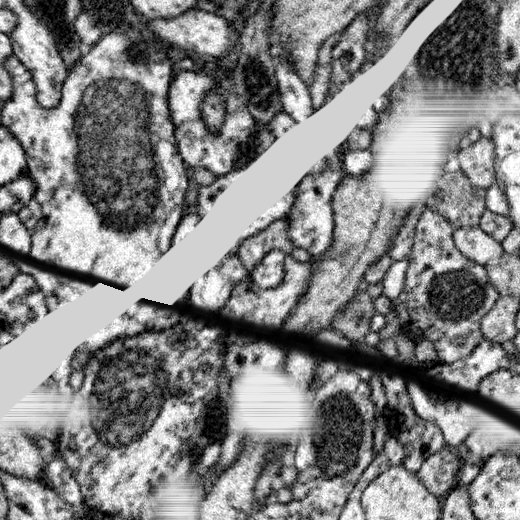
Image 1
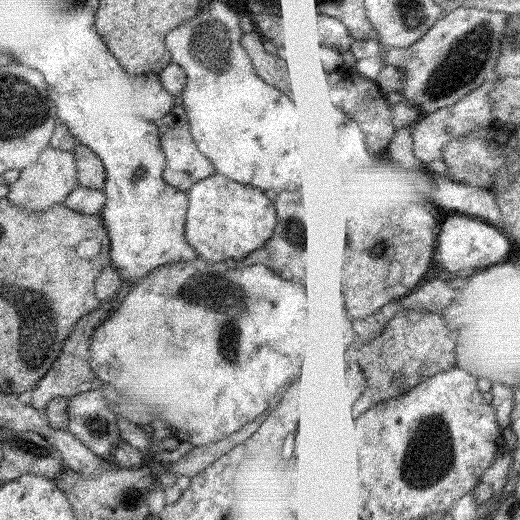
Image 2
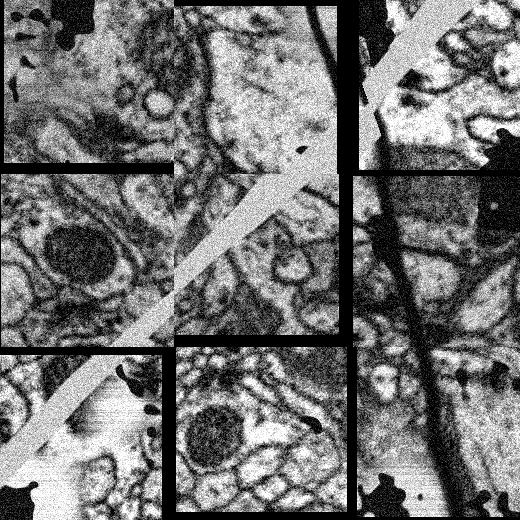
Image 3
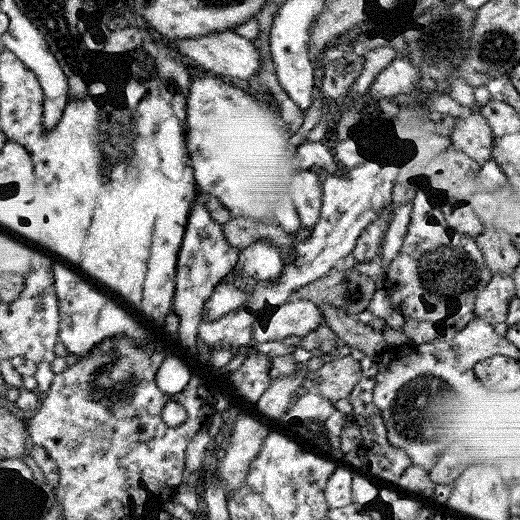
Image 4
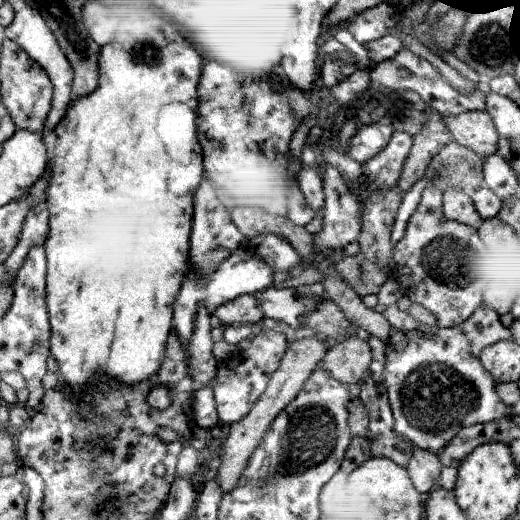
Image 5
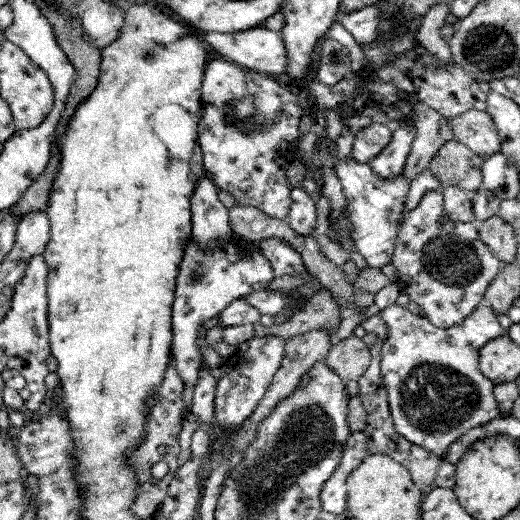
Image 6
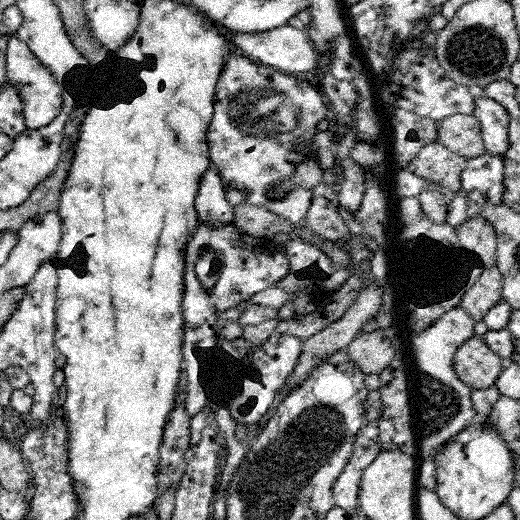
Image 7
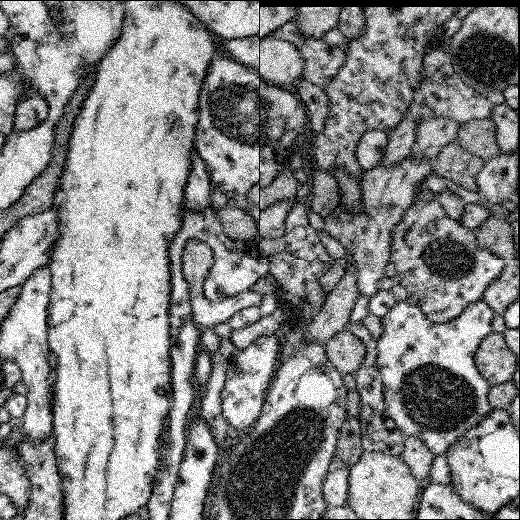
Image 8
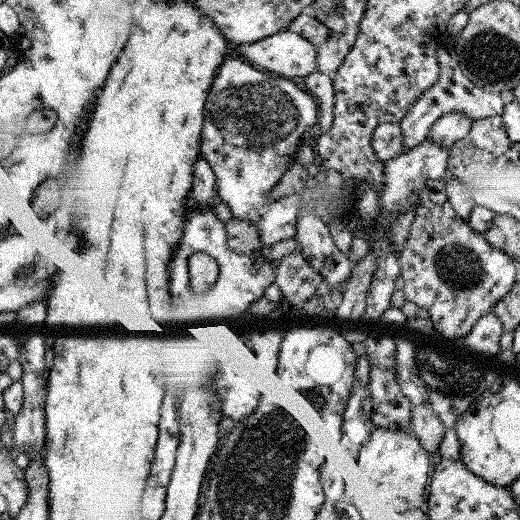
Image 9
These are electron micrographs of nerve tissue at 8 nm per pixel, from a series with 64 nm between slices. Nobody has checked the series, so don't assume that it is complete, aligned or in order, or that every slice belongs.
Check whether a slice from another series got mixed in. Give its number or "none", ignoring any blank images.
2

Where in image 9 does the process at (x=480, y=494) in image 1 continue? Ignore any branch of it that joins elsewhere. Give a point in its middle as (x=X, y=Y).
(x=505, y=433)

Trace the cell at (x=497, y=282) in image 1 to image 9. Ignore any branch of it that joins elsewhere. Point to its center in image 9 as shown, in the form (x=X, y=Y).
(x=506, y=234)

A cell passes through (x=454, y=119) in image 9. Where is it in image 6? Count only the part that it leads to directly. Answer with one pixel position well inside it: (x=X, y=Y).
(x=433, y=129)

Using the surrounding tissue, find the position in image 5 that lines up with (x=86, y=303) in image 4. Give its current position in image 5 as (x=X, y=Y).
(x=76, y=320)

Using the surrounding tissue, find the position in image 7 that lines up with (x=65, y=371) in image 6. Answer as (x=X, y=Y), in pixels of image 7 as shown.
(x=72, y=370)

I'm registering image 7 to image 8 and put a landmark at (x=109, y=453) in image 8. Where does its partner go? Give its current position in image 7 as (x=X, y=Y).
(x=116, y=453)

